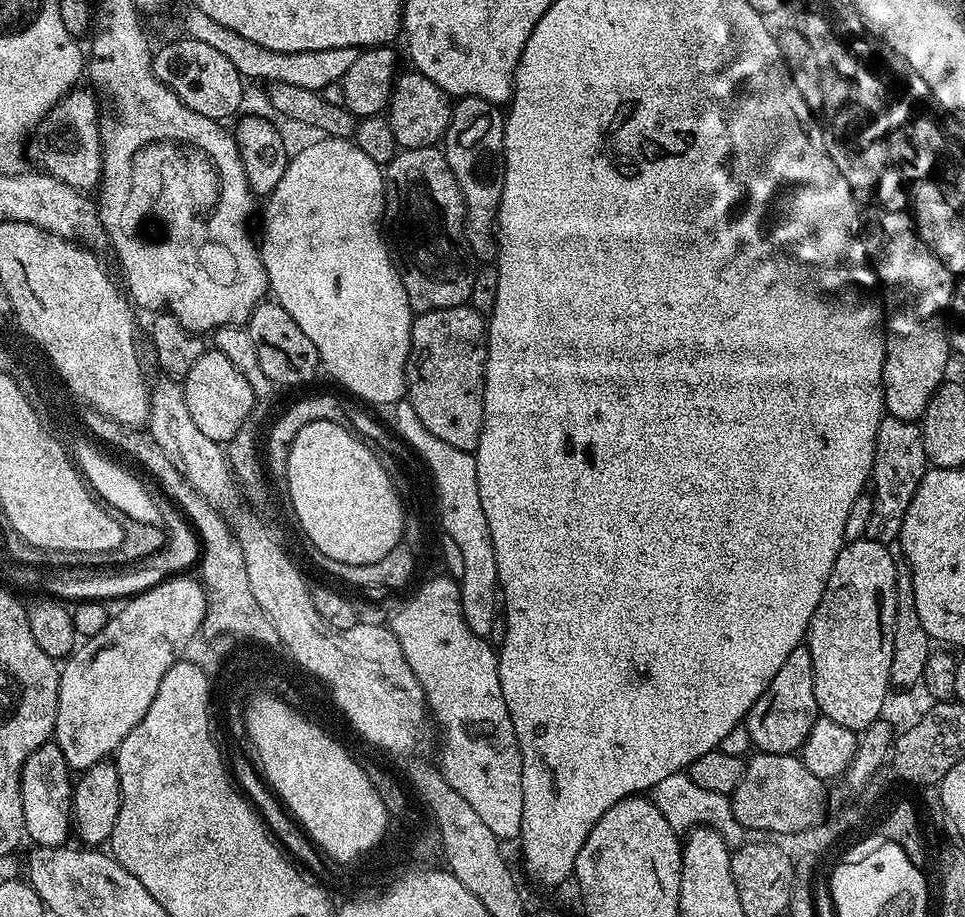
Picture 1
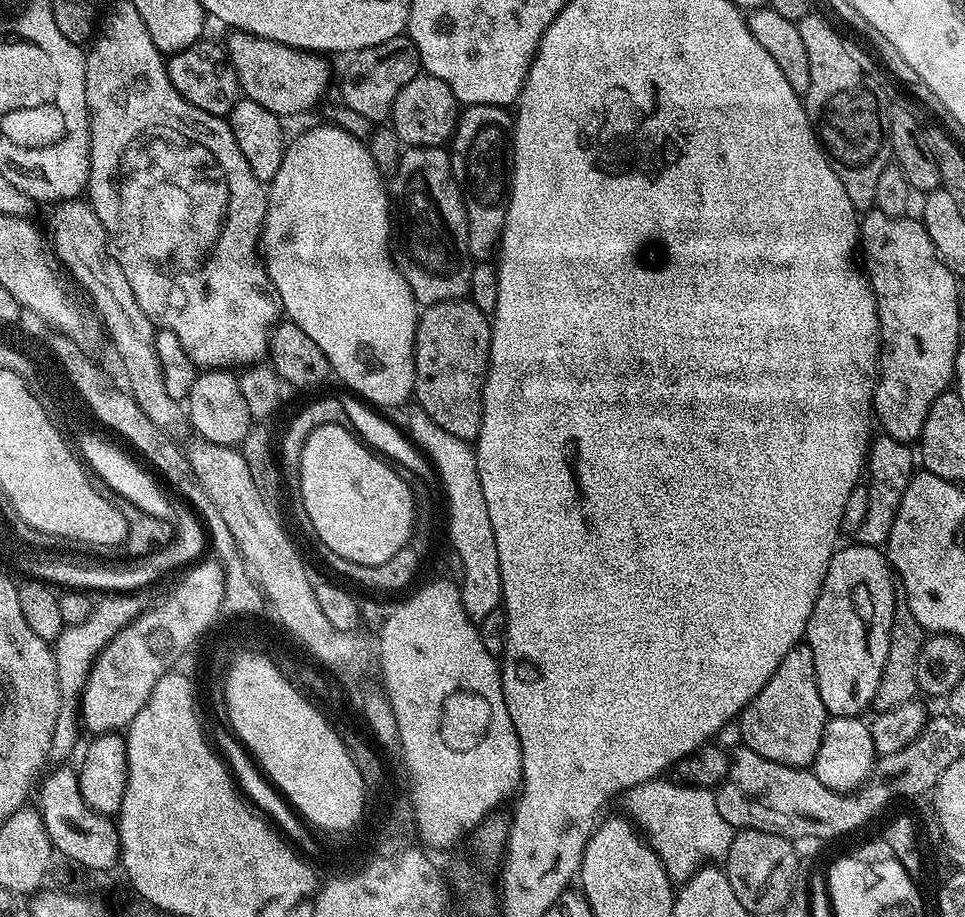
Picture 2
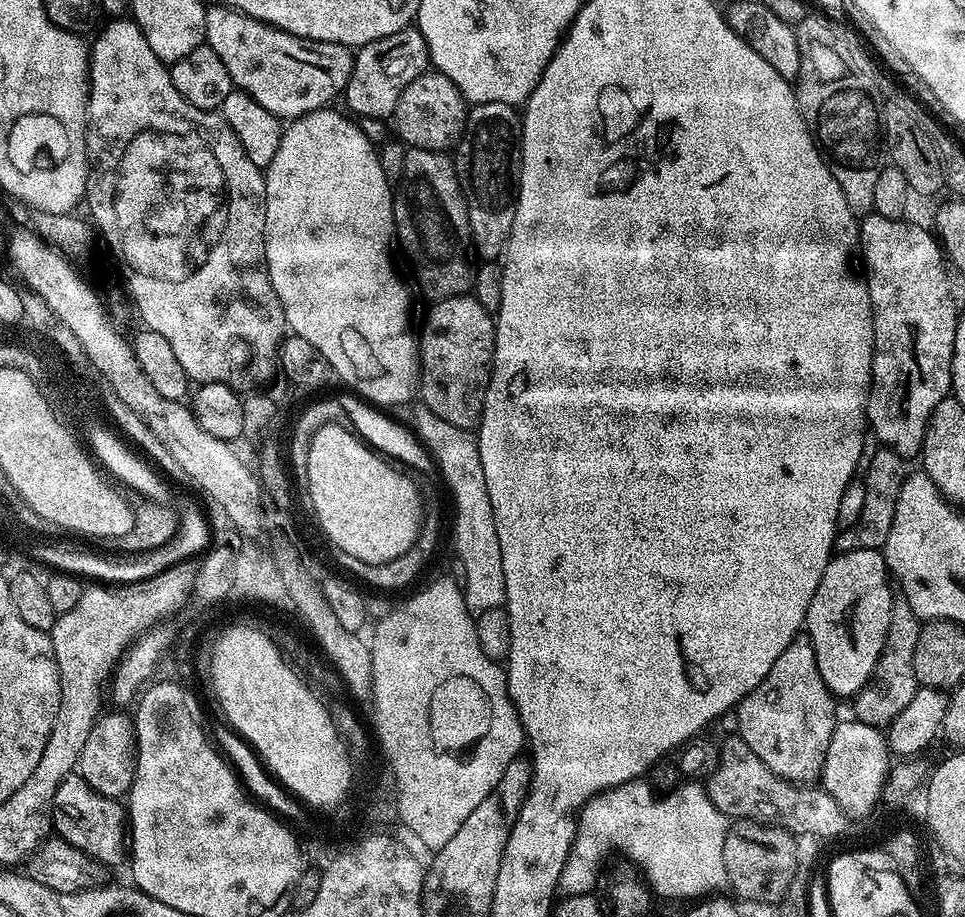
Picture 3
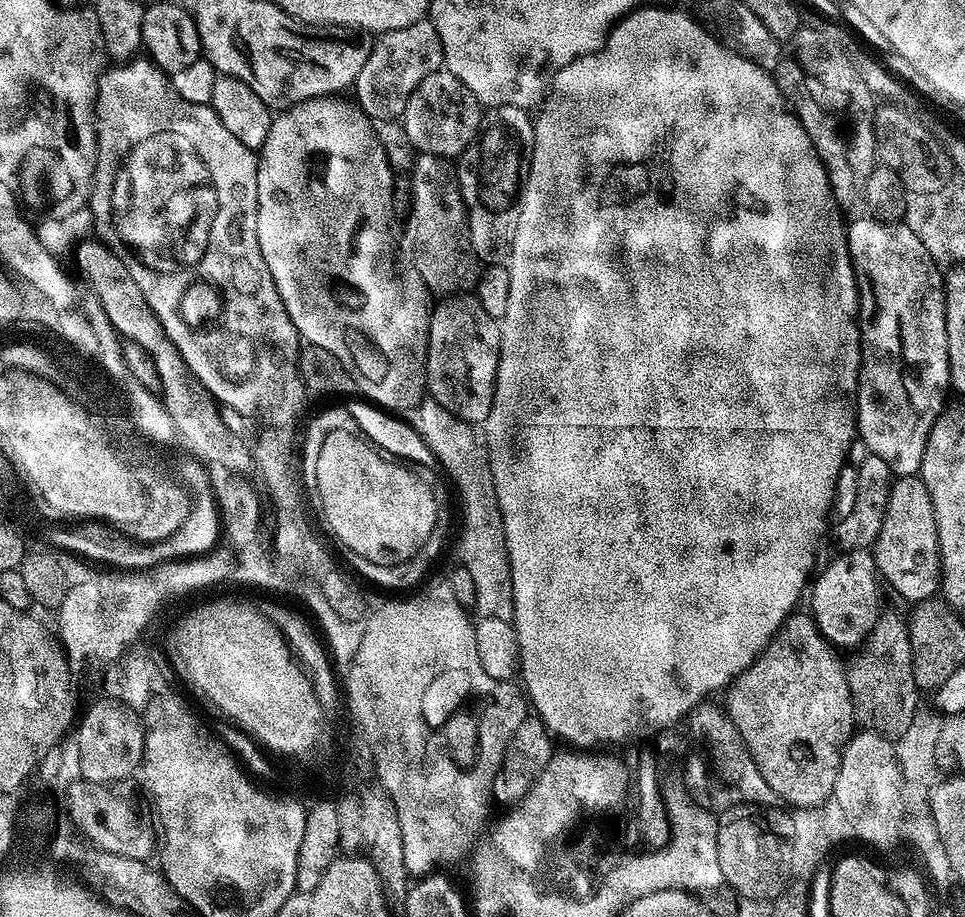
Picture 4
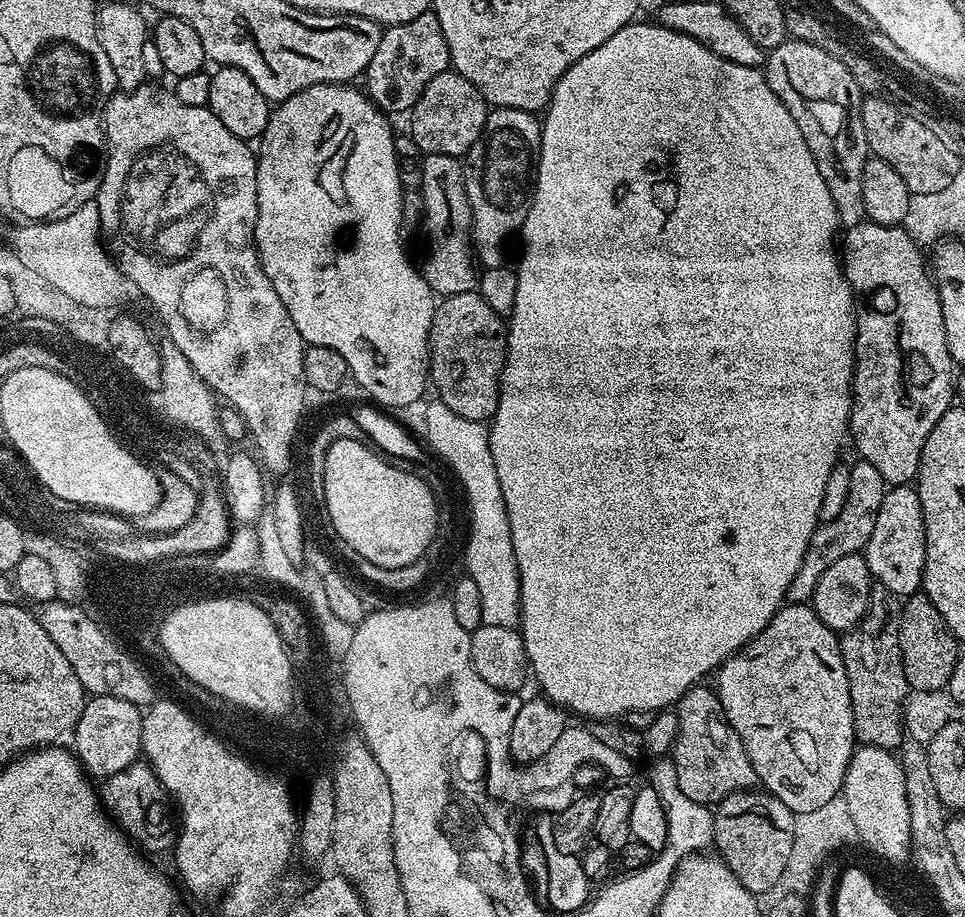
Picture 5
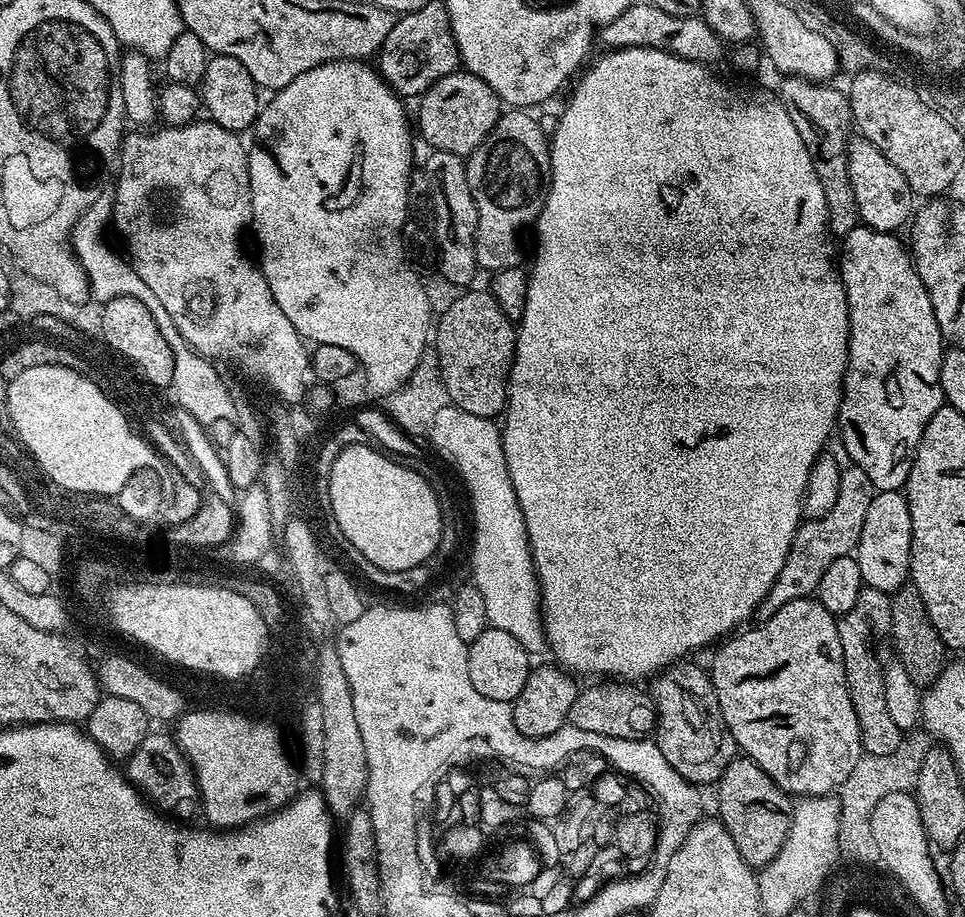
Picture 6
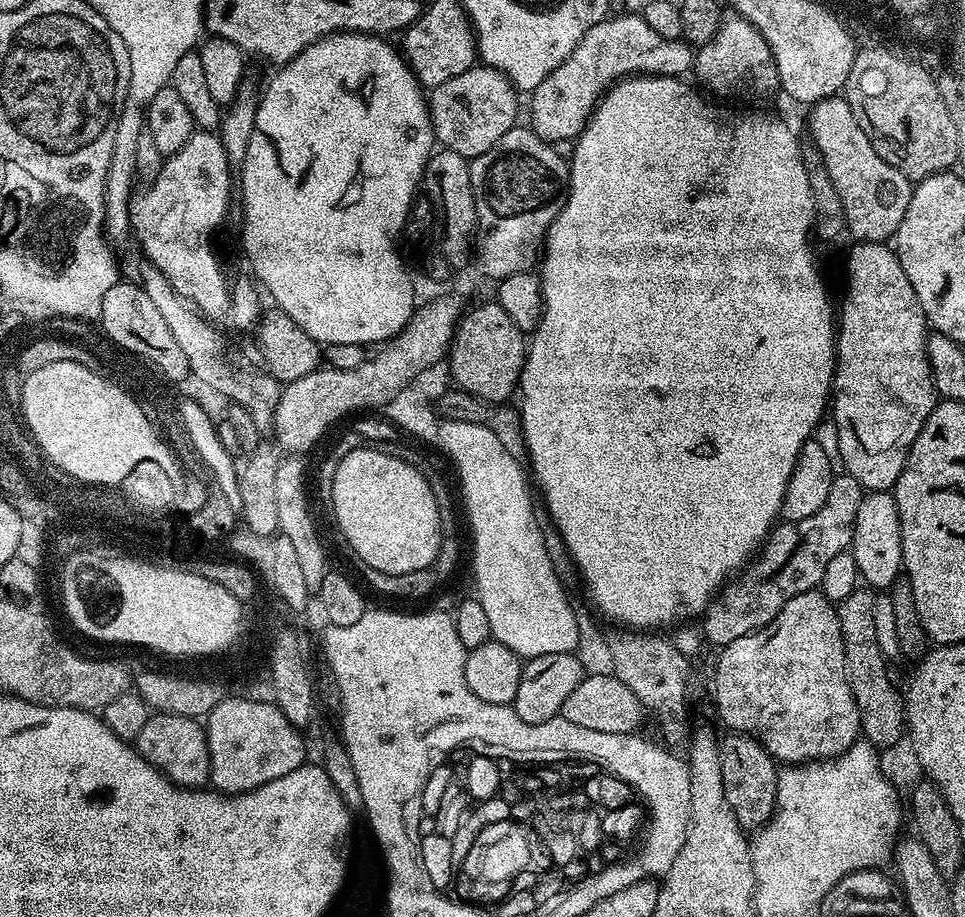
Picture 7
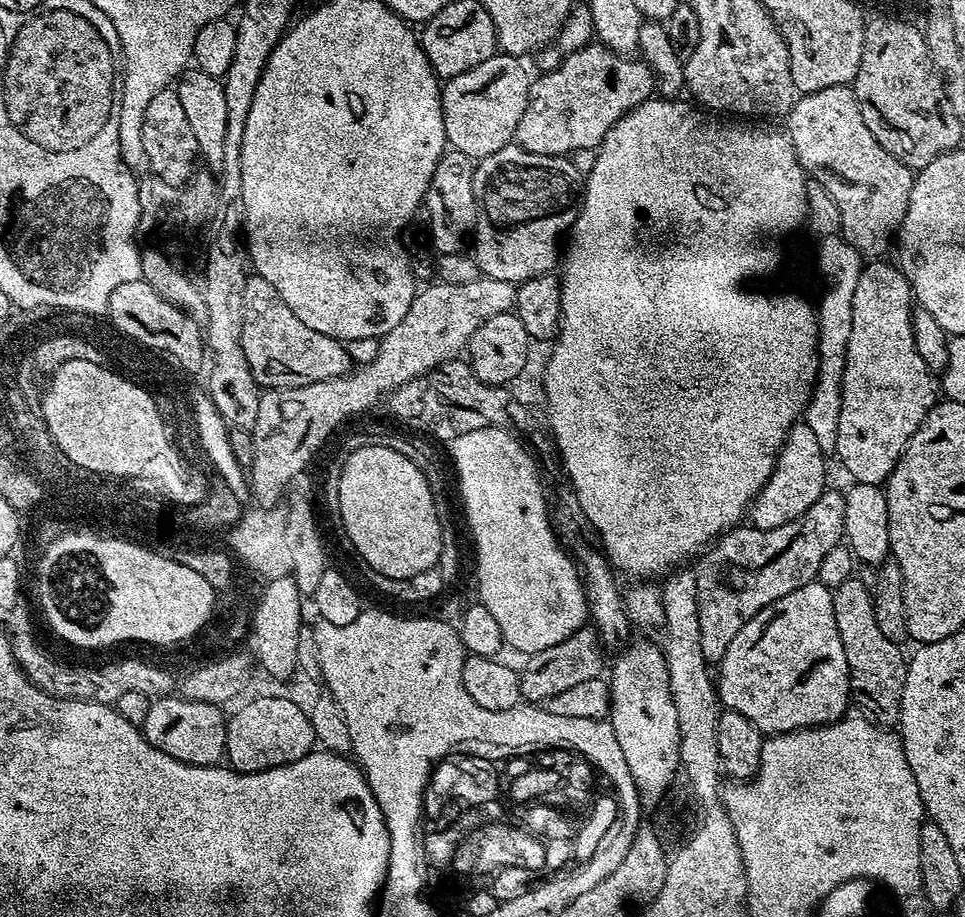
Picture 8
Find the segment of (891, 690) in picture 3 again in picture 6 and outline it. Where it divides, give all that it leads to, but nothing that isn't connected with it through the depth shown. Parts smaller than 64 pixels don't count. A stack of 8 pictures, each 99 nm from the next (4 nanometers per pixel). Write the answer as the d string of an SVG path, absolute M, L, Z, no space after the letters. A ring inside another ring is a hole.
M865 586L858 594L854 606L838 617L838 642L842 642L842 658L846 666L846 682L850 690L850 698L854 706L854 714L858 714L858 730L860 746L870 755L894 754L900 746L902 731L894 724L886 708L885 691L883 690L882 659L876 653L880 644L880 636L887 637L892 631L892 598L889 593L874 590Z

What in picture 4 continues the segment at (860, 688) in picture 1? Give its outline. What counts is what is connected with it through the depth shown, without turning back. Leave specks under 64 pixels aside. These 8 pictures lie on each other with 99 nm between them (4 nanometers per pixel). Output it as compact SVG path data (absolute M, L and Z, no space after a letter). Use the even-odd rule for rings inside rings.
M853 548L839 553L824 569L819 569L818 575L811 581L812 608L810 615L820 627L820 632L829 644L837 649L859 649L874 630L877 618L880 617L881 581L876 570L876 557L871 551L863 548Z

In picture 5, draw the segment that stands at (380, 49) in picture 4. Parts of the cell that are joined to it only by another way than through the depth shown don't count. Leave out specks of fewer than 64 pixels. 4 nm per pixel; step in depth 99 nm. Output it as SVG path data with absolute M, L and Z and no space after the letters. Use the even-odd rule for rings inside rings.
M435 11L418 14L410 22L393 24L380 33L378 50L370 58L366 79L368 79L367 99L371 100L381 112L407 113L430 82L438 74L449 71L448 47L442 34L442 22L438 22Z

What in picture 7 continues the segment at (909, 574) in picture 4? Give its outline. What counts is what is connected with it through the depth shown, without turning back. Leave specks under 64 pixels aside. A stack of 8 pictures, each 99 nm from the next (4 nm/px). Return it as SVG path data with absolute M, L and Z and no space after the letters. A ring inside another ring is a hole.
M865 491L858 505L858 516L854 518L854 534L851 549L854 562L858 562L860 579L869 589L891 589L895 580L901 579L904 559L902 558L902 530L898 522L896 497L891 491Z

